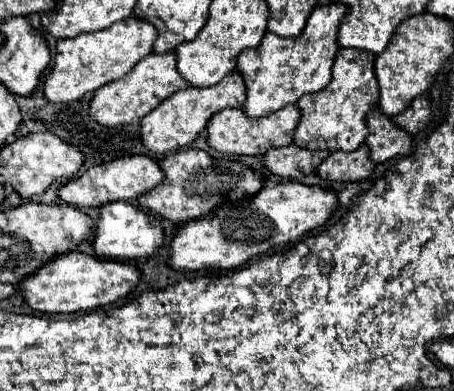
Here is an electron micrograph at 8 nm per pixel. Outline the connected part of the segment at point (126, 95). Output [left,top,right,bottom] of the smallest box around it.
[89,52,189,126]

